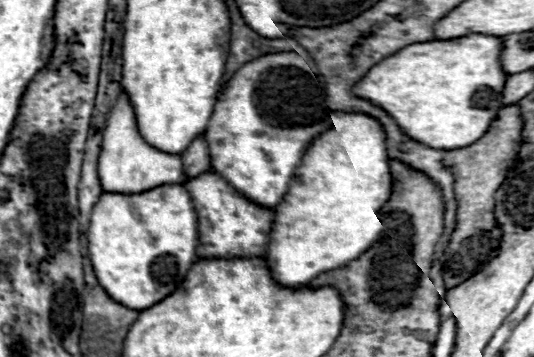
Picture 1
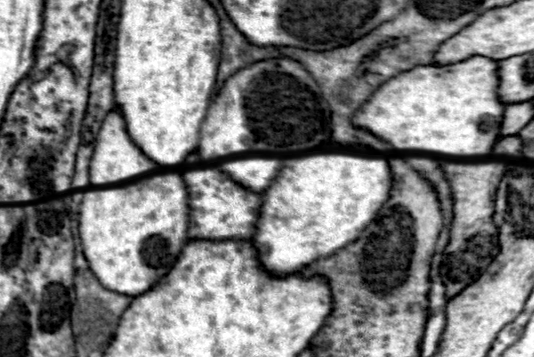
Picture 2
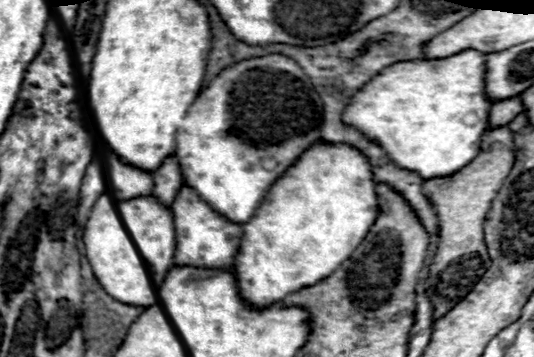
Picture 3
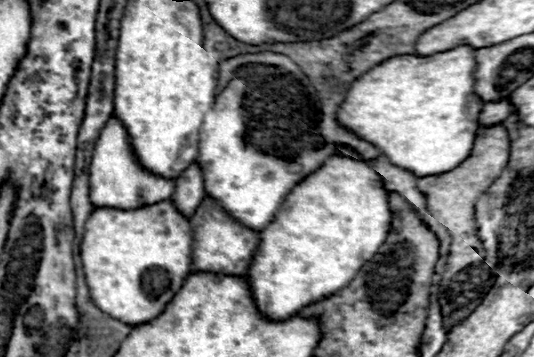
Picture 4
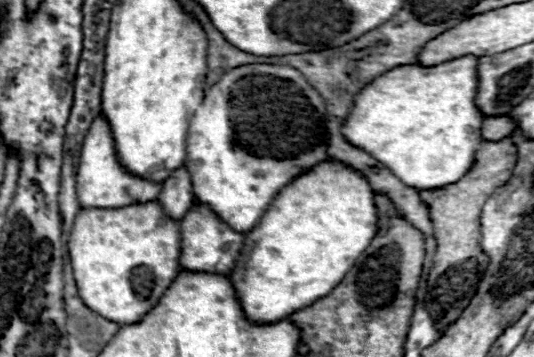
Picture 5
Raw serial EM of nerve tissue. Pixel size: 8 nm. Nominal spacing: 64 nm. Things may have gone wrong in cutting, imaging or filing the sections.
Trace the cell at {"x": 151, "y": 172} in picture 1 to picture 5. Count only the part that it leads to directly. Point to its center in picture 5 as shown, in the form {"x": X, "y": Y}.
{"x": 104, "y": 183}

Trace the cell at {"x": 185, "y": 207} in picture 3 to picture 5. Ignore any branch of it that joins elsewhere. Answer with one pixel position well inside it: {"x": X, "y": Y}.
{"x": 210, "y": 245}

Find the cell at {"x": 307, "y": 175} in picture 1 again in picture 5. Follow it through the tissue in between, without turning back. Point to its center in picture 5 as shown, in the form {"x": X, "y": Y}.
{"x": 324, "y": 219}

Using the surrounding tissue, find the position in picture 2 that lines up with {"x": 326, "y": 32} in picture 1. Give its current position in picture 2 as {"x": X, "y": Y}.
{"x": 332, "y": 51}

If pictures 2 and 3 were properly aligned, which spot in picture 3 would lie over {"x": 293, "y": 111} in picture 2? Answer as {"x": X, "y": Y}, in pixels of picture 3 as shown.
{"x": 285, "y": 102}

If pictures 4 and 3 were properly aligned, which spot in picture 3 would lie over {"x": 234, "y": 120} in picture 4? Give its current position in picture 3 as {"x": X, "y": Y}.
{"x": 212, "y": 120}

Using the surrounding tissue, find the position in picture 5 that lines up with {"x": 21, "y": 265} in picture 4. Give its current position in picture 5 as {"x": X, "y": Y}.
{"x": 13, "y": 259}

